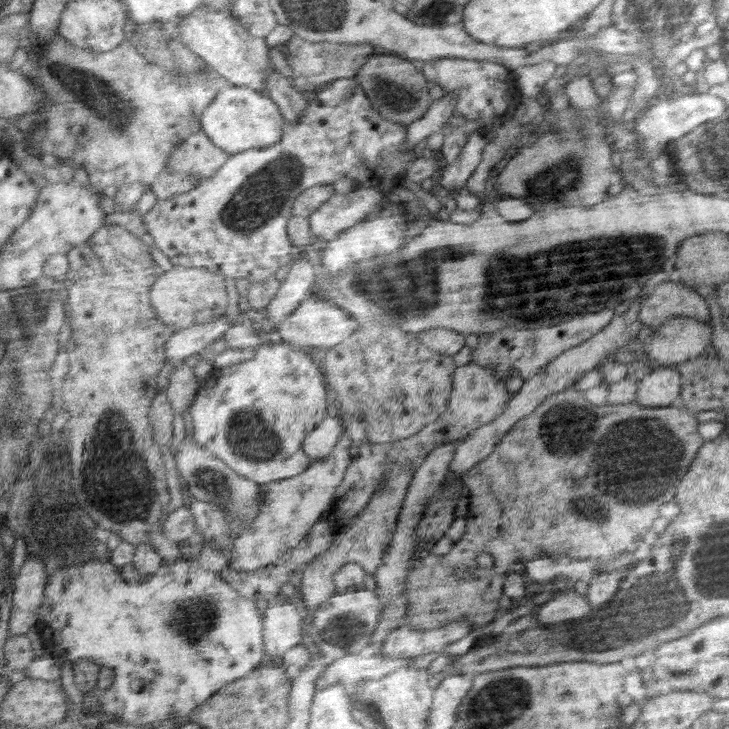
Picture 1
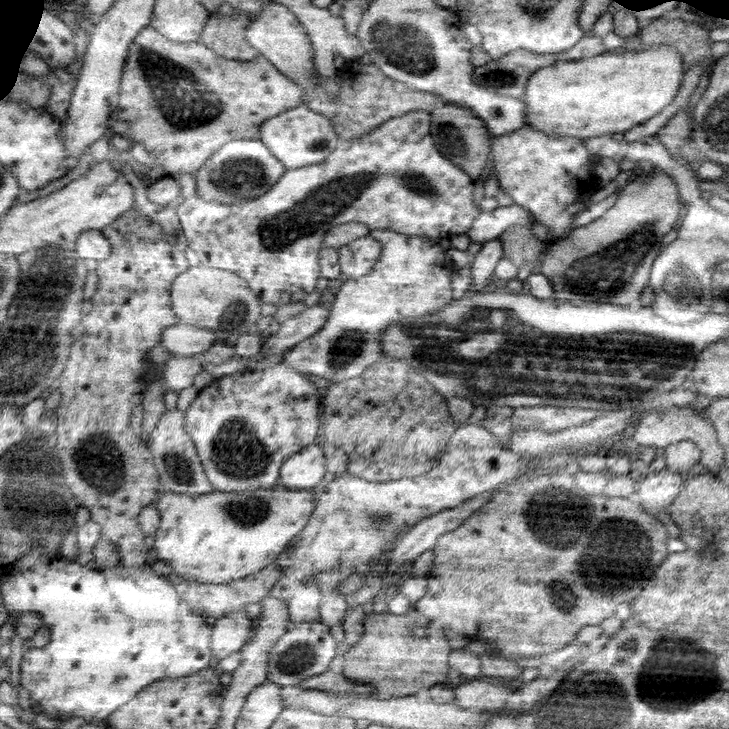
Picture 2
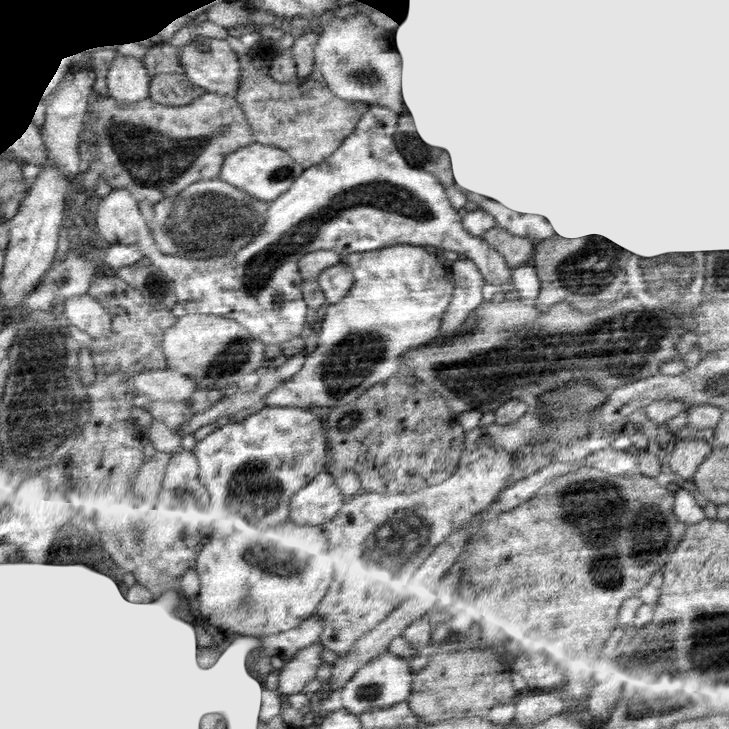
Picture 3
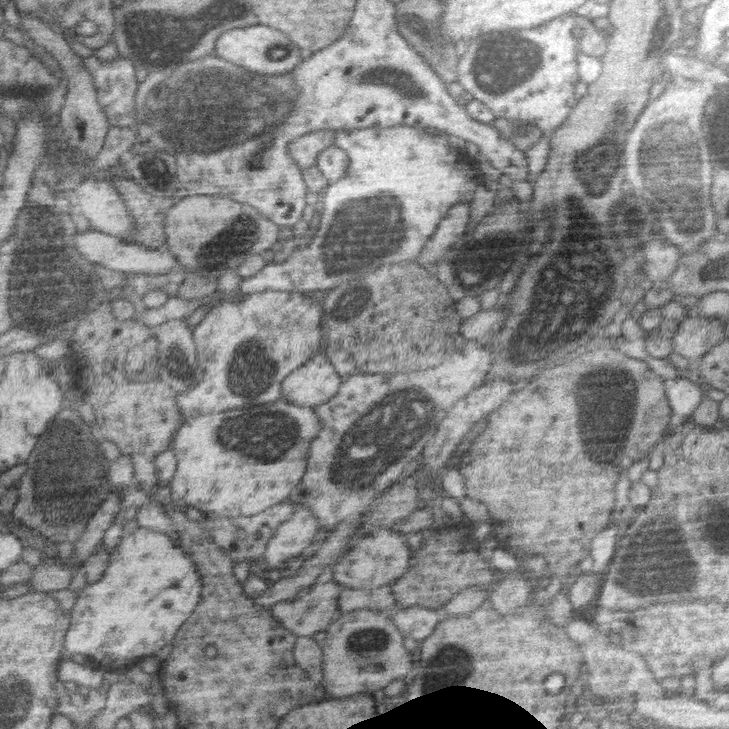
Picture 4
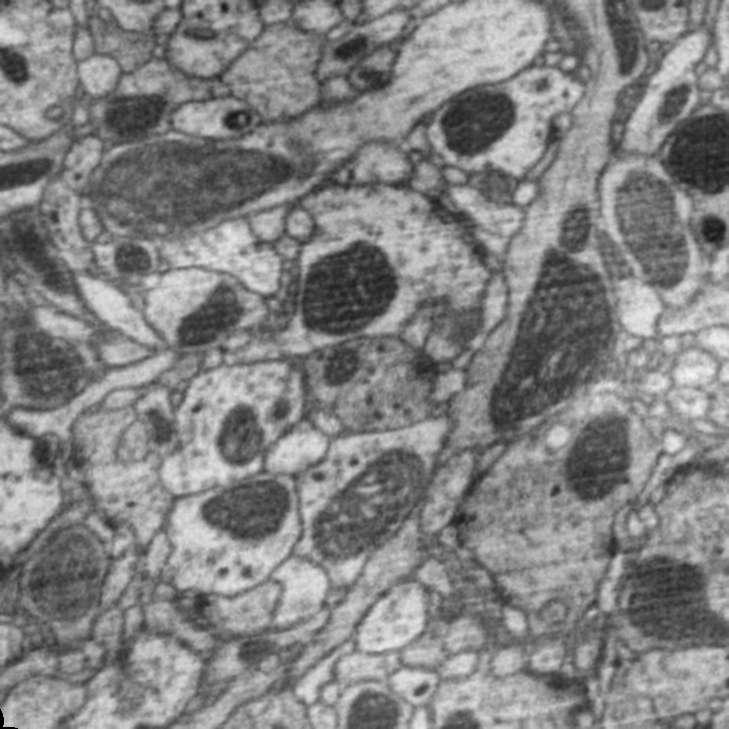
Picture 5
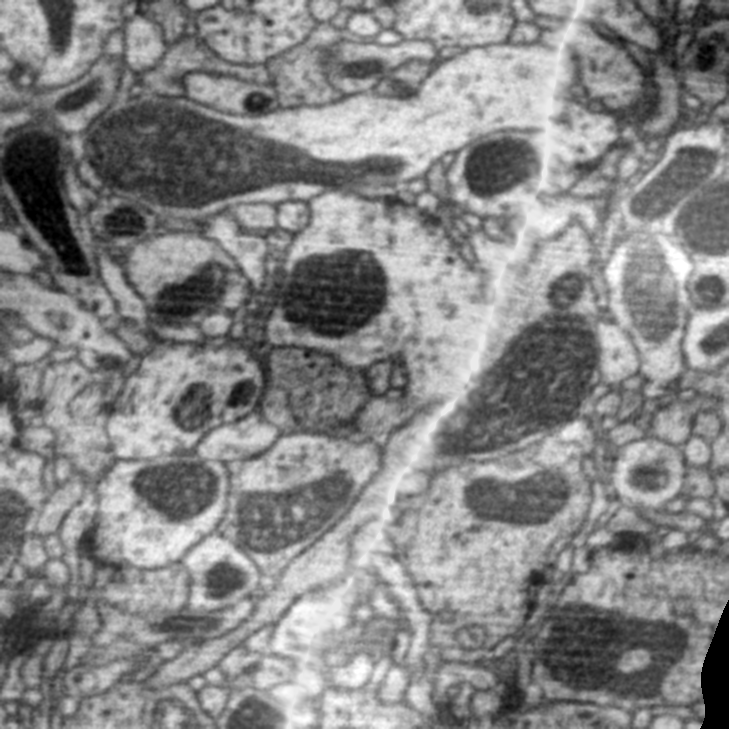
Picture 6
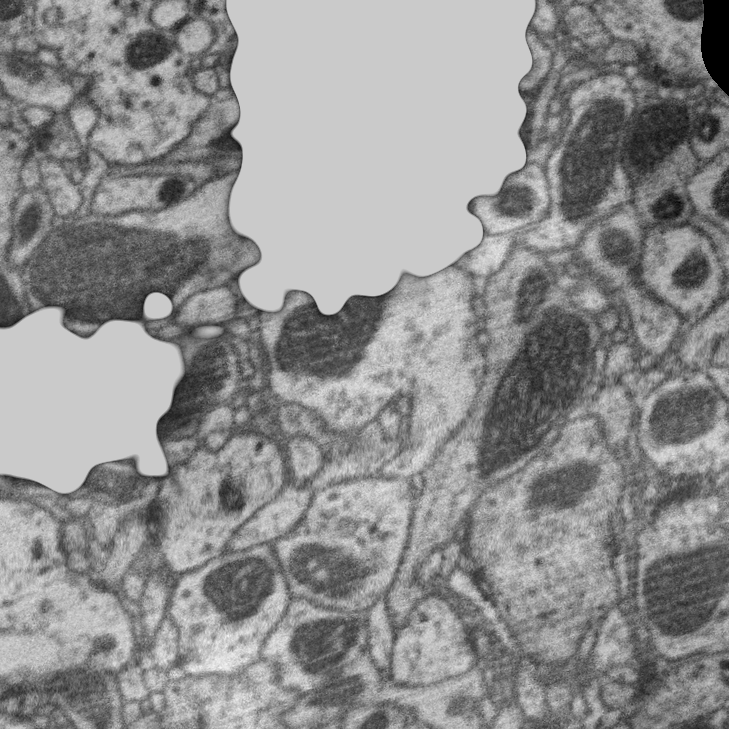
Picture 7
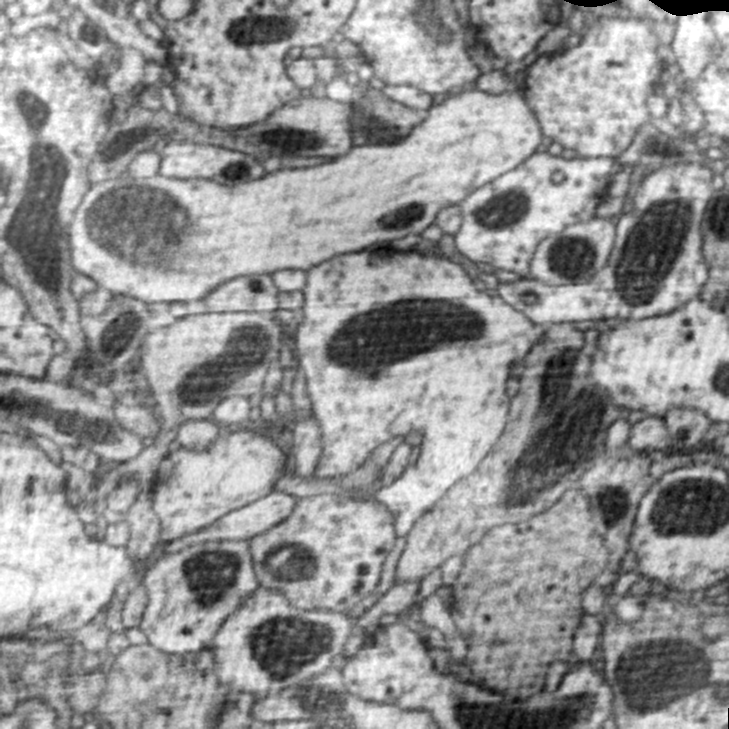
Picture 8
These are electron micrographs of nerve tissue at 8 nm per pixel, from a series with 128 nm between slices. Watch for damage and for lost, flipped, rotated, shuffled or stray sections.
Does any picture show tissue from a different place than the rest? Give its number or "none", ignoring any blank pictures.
none

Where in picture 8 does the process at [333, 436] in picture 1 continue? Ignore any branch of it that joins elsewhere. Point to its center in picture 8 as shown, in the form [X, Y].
[241, 525]

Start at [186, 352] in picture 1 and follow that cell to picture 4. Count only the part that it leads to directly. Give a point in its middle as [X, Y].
[100, 247]

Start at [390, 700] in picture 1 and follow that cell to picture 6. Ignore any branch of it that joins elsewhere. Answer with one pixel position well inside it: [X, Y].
[254, 727]

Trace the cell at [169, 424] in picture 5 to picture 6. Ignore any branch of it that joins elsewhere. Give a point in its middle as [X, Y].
[55, 315]

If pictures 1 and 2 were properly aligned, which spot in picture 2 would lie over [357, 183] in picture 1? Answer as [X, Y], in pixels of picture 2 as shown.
[403, 225]

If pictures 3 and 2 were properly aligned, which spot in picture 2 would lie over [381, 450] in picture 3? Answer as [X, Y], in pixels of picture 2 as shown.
[368, 431]

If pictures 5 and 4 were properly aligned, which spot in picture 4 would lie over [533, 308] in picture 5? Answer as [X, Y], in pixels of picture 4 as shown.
[551, 260]

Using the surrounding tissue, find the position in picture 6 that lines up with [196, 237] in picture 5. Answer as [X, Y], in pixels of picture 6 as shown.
[196, 209]

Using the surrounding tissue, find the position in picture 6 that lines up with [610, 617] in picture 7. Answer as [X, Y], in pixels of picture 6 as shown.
[509, 638]

